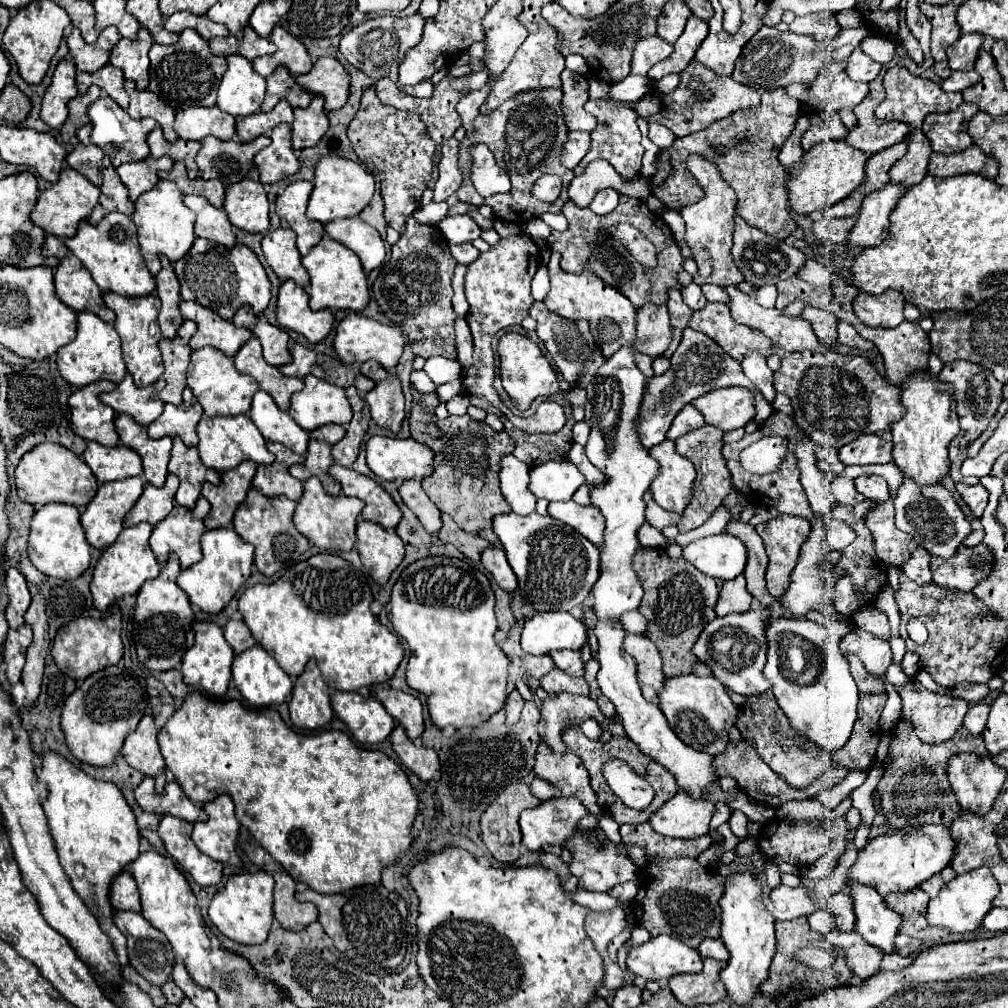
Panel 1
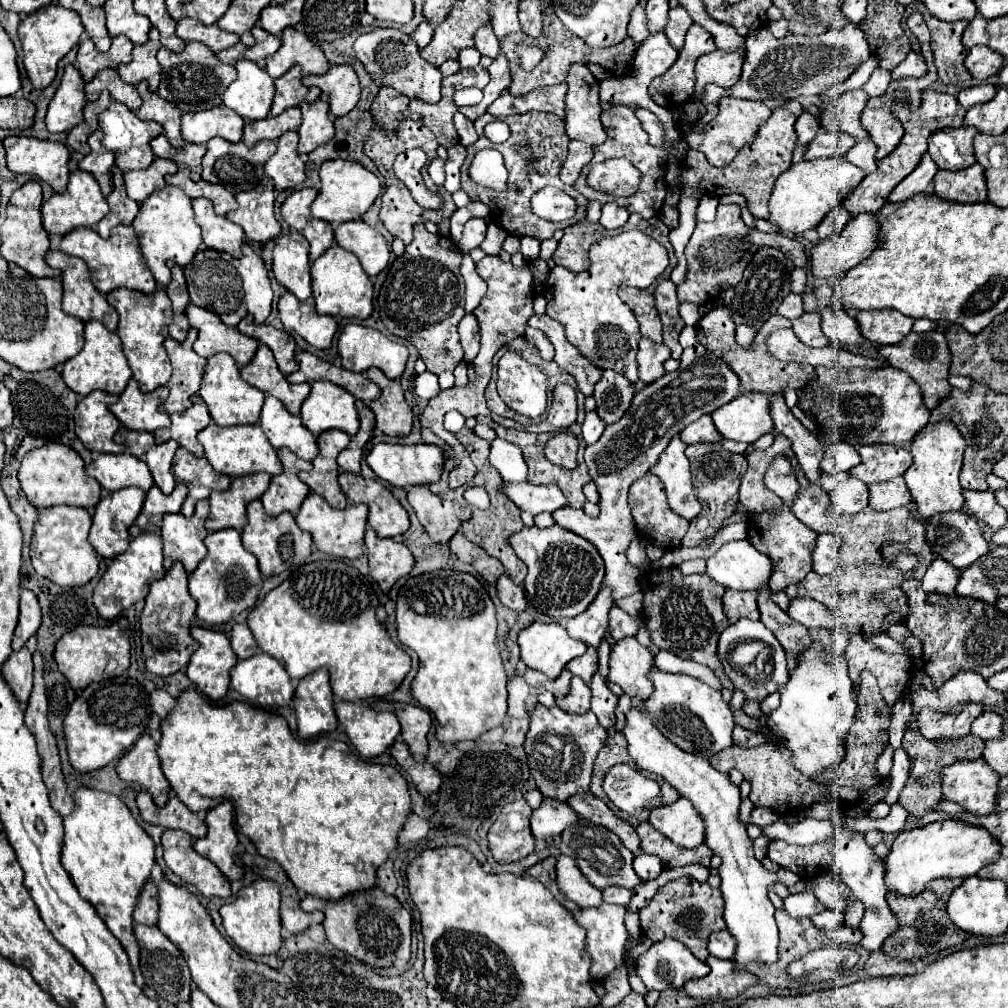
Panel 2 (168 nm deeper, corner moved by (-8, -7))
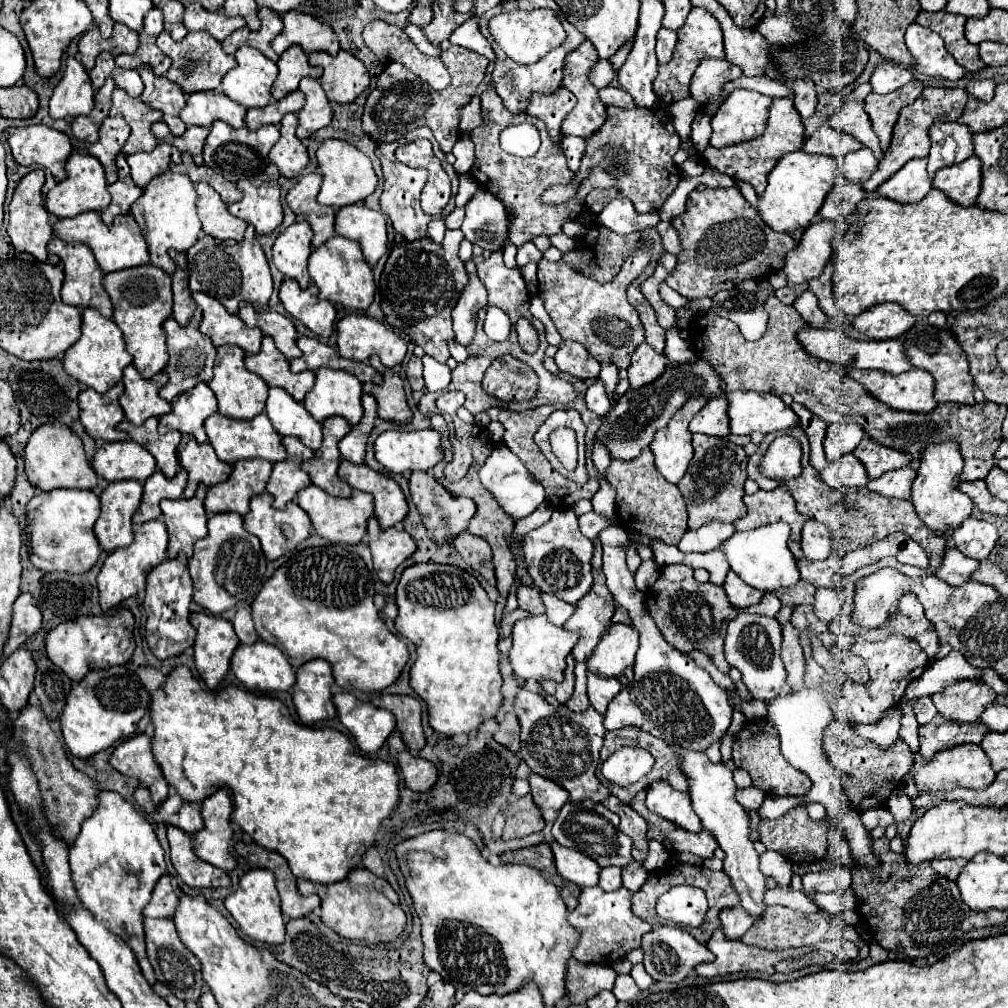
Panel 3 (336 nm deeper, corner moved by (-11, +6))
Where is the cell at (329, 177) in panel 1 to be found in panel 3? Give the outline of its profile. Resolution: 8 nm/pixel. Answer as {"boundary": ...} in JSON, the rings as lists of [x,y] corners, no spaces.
{"boundary":[[[336,139],[324,141],[320,145],[320,149],[316,151],[316,157],[318,157],[318,167],[320,167],[320,173],[322,173],[322,179],[324,179],[320,193],[318,193],[318,201],[322,205],[330,205],[330,207],[336,207],[336,209],[342,207],[342,205],[334,205],[334,203],[352,205],[352,203],[364,201],[376,189],[378,177],[372,169],[372,163],[354,145],[350,145],[346,141],[336,141]]]}

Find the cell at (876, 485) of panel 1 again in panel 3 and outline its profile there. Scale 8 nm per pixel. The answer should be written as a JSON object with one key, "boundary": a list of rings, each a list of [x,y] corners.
{"boundary":[[[912,467],[904,469],[894,469],[884,473],[878,479],[872,479],[868,483],[870,491],[876,491],[884,497],[896,497],[896,499],[910,499],[910,487],[912,481],[916,479],[916,471]]]}

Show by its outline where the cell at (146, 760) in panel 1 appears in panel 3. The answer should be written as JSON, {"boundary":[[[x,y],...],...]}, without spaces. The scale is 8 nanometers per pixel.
{"boundary":[[[142,733],[122,741],[114,749],[108,763],[118,773],[138,779],[140,785],[144,785],[150,791],[152,801],[156,805],[160,805],[168,797],[168,783],[164,781],[162,771],[152,757],[152,741],[148,735]]]}

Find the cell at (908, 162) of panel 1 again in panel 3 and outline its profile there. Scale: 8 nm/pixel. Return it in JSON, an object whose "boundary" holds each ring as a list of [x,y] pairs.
{"boundary":[[[914,159],[884,181],[876,193],[898,203],[916,203],[922,201],[930,189],[932,185],[926,173],[926,159]]]}

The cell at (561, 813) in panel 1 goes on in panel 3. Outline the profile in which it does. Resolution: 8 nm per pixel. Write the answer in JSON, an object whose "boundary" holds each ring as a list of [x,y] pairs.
{"boundary":[[[530,773],[528,781],[530,781],[530,787],[532,787],[534,803],[540,809],[558,811],[568,801],[568,793],[558,783],[552,783],[550,779],[544,779],[542,775],[536,775],[536,773]]]}

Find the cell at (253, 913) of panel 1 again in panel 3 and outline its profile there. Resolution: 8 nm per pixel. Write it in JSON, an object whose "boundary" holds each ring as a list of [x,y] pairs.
{"boundary":[[[252,869],[240,879],[240,887],[224,899],[224,907],[234,917],[234,921],[240,925],[240,929],[262,943],[280,945],[284,941],[284,919],[280,913],[280,897],[274,885],[274,875],[264,869]]]}

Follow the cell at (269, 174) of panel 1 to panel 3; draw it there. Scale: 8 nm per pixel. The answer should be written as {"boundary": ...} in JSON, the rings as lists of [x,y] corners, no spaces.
{"boundary":[[[286,113],[280,121],[280,139],[270,151],[270,161],[280,169],[284,177],[298,177],[300,171],[308,165],[308,153],[304,143],[294,135],[298,117]]]}

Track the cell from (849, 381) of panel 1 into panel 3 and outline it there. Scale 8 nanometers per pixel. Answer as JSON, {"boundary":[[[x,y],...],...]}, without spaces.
{"boundary":[[[852,369],[852,377],[892,409],[920,413],[936,407],[934,379],[926,371],[912,369],[900,375],[888,375],[876,369]]]}

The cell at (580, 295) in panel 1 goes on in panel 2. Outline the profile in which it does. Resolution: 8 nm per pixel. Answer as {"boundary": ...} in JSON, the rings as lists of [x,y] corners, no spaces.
{"boundary":[[[625,230],[621,234],[615,236],[607,236],[601,238],[599,242],[595,242],[589,250],[589,270],[585,272],[571,272],[563,266],[555,266],[545,282],[545,296],[547,296],[547,314],[555,320],[559,320],[565,326],[565,334],[569,336],[569,340],[581,350],[583,356],[587,356],[593,364],[597,364],[599,368],[607,370],[617,370],[625,376],[629,376],[629,380],[637,382],[639,380],[639,372],[637,372],[637,342],[641,338],[639,332],[639,324],[635,314],[631,312],[631,308],[619,298],[617,290],[621,284],[627,286],[637,286],[637,288],[645,288],[651,286],[667,268],[669,260],[667,260],[667,250],[657,244],[657,240],[645,236],[641,230]]]}

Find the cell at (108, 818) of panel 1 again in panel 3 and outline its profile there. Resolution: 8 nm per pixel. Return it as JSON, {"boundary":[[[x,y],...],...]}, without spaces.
{"boundary":[[[102,791],[98,809],[82,823],[82,831],[70,849],[68,863],[82,905],[98,923],[132,949],[142,975],[150,985],[154,985],[156,975],[146,959],[144,947],[142,909],[148,905],[156,881],[164,875],[166,863],[164,849],[156,839],[152,825],[118,793]]]}

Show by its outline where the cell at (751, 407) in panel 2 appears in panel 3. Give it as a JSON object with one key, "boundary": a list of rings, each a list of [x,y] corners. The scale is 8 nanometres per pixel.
{"boundary":[[[732,391],[726,399],[730,405],[730,431],[734,435],[752,435],[754,431],[766,435],[798,427],[796,413],[776,395]]]}

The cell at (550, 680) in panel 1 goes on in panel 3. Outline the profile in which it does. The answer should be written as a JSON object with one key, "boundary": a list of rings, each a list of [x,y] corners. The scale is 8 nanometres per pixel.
{"boundary":[[[576,663],[576,687],[574,687],[574,693],[570,697],[570,701],[566,703],[566,707],[570,711],[586,711],[590,707],[590,701],[588,701],[588,695],[586,695],[586,663]]]}

